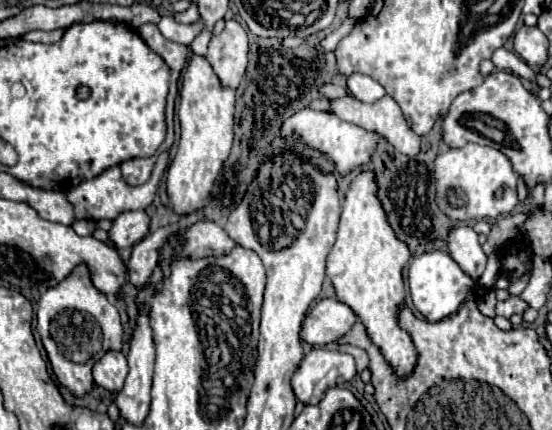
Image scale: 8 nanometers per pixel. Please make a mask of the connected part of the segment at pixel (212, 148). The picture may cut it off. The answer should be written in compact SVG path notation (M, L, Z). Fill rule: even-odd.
M192 55L184 71L178 119L182 131L176 157L166 173L166 191L174 213L194 213L208 205L212 185L234 141L234 91L220 87L218 77L204 57Z

